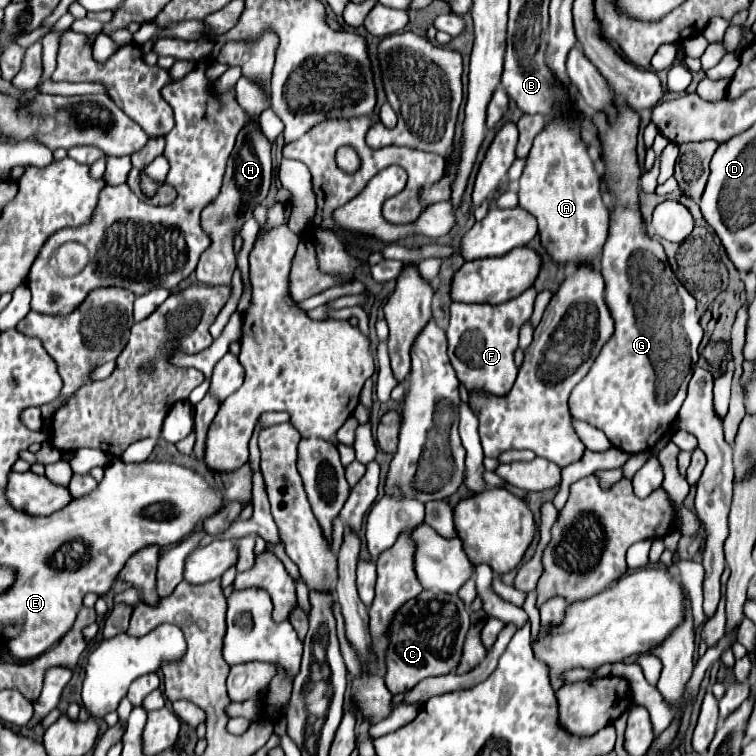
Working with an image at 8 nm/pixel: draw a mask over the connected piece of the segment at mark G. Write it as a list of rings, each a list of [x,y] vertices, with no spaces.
[[[615,96],[617,110],[613,122],[605,112],[593,114],[593,124],[597,126],[597,136],[601,144],[601,160],[605,162],[603,184],[611,196],[609,208],[609,236],[601,254],[601,274],[605,280],[605,302],[615,320],[615,332],[601,348],[587,376],[573,388],[569,396],[569,410],[575,418],[585,420],[587,424],[605,432],[613,448],[619,448],[627,454],[651,450],[661,436],[665,436],[685,400],[687,382],[691,380],[691,370],[697,364],[697,348],[703,338],[699,326],[699,316],[695,312],[695,298],[679,284],[675,272],[667,262],[667,256],[661,244],[645,234],[645,222],[639,210],[639,178],[641,168],[637,164],[637,134],[639,134],[639,114]]]

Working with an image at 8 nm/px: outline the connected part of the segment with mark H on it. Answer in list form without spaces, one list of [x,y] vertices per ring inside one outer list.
[[[253,124],[249,128],[243,128],[237,136],[237,144],[227,160],[225,176],[221,192],[215,200],[211,200],[203,212],[201,212],[201,226],[211,238],[209,248],[201,254],[199,266],[197,266],[197,280],[211,284],[211,286],[223,286],[231,284],[231,274],[235,270],[235,236],[239,234],[241,226],[253,218],[253,210],[263,204],[267,192],[271,186],[271,144],[263,134],[255,130]]]

